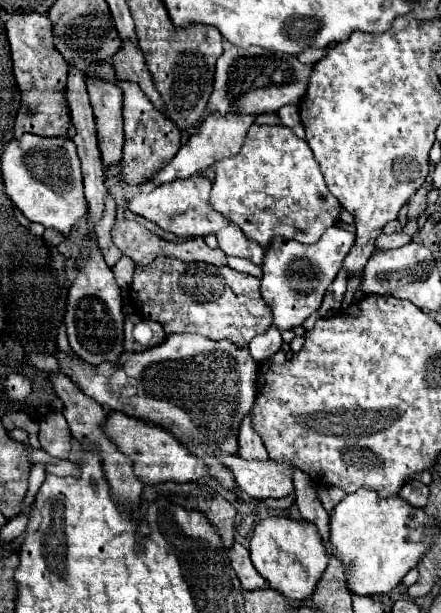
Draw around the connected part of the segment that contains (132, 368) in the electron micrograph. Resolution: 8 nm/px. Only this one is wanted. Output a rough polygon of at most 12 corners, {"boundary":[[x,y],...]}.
{"boundary":[[167,335],[93,367],[40,351],[107,409],[155,421],[237,489],[237,453],[255,403],[247,345]]}

